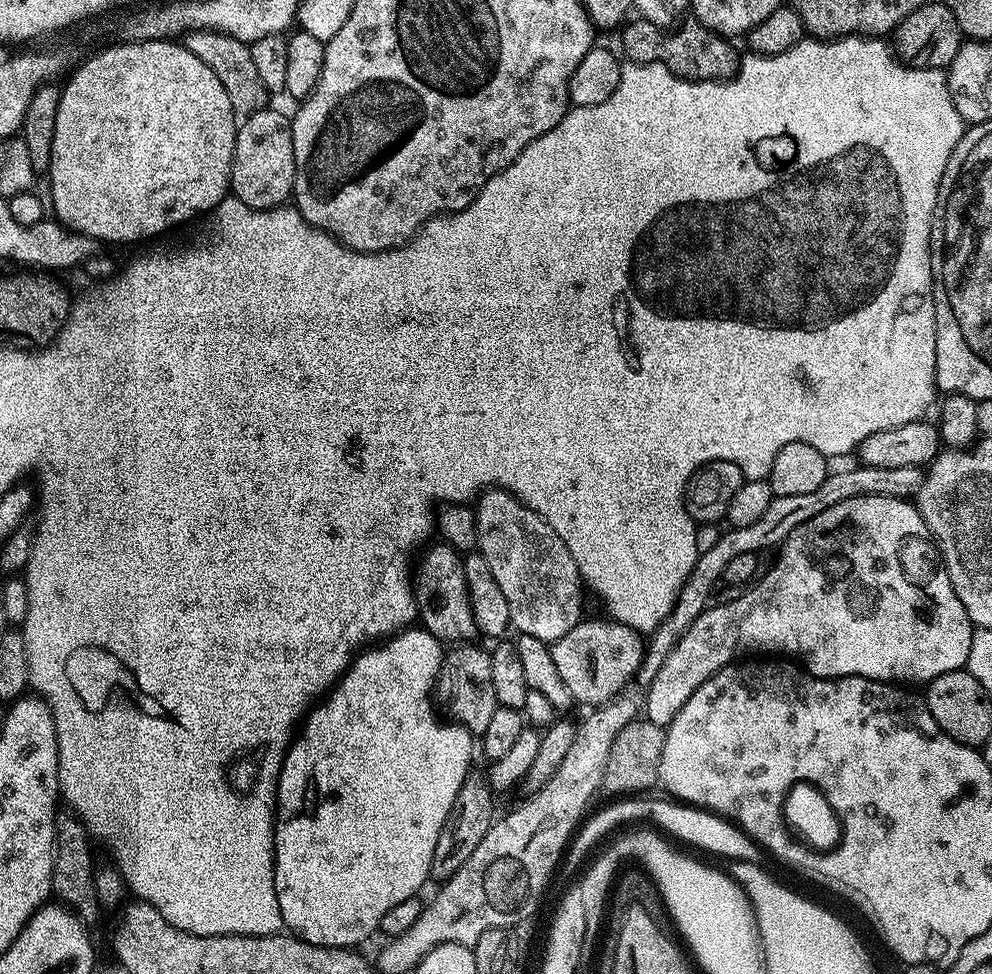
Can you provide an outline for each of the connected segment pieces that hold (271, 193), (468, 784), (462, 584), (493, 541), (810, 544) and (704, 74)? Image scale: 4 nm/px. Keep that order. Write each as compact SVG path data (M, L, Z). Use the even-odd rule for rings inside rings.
M275 106L243 117L236 129L234 142L231 195L246 202L246 206L266 210L287 205L295 187L296 163L291 119L287 115L284 117Z
M469 771L467 778L458 786L458 795L454 797L454 806L450 806L450 814L446 814L446 822L442 826L442 834L438 834L438 842L434 845L434 859L430 862L431 879L443 882L450 879L458 870L462 870L462 862L474 854L478 842L486 838L486 830L490 830L493 820L497 819L497 797L488 785L488 777L483 771Z
M432 542L427 545L428 553L420 569L411 573L412 593L416 599L416 614L419 623L430 635L448 646L461 642L472 642L478 633L474 622L474 610L470 606L464 561L461 553L446 542Z
M489 488L480 493L474 504L476 513L476 548L486 558L490 574L498 581L502 595L510 606L510 625L521 636L533 636L539 640L553 641L578 626L584 612L586 585L576 560L566 550L566 542L554 534L554 530L534 510L527 508L507 488Z
M856 496L848 501L838 502L837 505L830 506L828 510L823 510L817 517L810 518L810 522L798 526L798 530L790 533L784 539L783 544L779 545L776 554L776 561L773 562L772 569L765 576L763 573L755 583L745 587L741 591L745 591L741 596L736 596L733 600L726 601L725 604L713 603L705 608L702 614L698 614L698 618L694 618L694 622L688 627L686 634L682 634L682 638L678 638L674 650L670 650L670 654L666 654L666 662L662 662L662 670L658 670L658 674L654 674L654 682L650 682L648 693L644 699L643 715L650 722L654 722L654 726L667 729L674 714L678 714L678 710L682 710L686 698L690 698L690 694L694 694L694 690L698 690L698 686L702 686L702 682L706 682L718 670L733 663L739 657L736 656L739 652L779 654L784 658L795 658L802 665L804 671L809 672L812 676L825 678L861 676L871 680L895 682L900 686L916 686L912 684L924 686L928 681L938 678L942 674L961 671L967 665L974 631L972 619L966 614L962 602L958 602L958 594L954 594L950 574L944 568L936 541L929 536L926 522L920 516L919 510L916 509L916 505L911 499Z
M636 18L625 23L620 34L620 44L625 52L623 55L629 61L638 64L665 64L675 76L684 80L726 80L736 74L738 55L728 45L731 43L694 18L685 19L671 30L661 30L648 20Z

